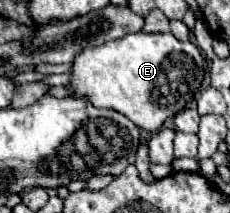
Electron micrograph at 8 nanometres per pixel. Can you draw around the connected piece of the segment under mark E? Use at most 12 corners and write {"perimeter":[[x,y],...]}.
{"perimeter":[[172,33],[76,55],[70,85],[152,133],[194,99],[204,59]]}

